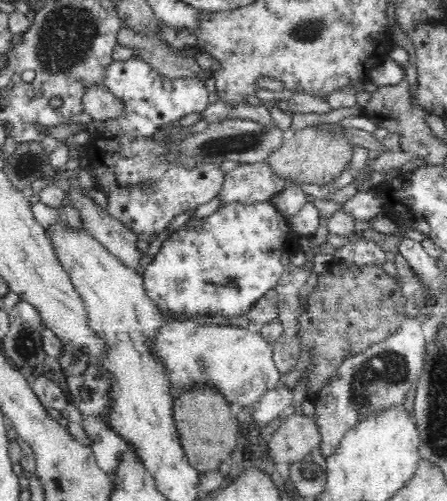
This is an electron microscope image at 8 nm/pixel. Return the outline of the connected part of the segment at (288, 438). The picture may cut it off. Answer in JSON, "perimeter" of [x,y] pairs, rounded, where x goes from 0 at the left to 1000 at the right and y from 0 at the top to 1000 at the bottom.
{"perimeter":[[[649,820],[629,836],[626,848],[600,882],[602,916],[635,934],[676,918],[702,894],[716,896],[720,860],[702,832],[669,820]]]}

